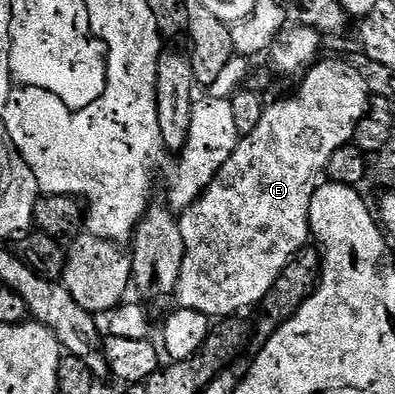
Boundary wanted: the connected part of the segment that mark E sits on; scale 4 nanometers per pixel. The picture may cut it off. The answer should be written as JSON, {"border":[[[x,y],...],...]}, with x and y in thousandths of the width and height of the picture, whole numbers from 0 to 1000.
{"border":[[[813,150],[762,195],[759,211],[765,216],[757,218],[754,236],[747,244],[734,244],[727,254],[704,254],[696,264],[676,261],[648,330],[638,330],[638,340],[605,353],[587,396],[577,401],[577,411],[570,411],[565,426],[547,442],[542,459],[524,472],[519,487],[478,528],[458,541],[456,566],[466,594],[466,655],[456,685],[456,716],[446,734],[448,779],[484,782],[534,807],[592,807],[613,797],[620,782],[651,784],[666,756],[678,746],[678,736],[689,736],[699,706],[709,706],[719,675],[729,675],[729,665],[742,650],[754,647],[787,617],[785,525],[790,523],[790,492],[803,482],[810,449],[823,439],[841,391],[851,391],[851,381],[861,381],[873,365],[894,358],[901,320],[911,310],[911,299],[922,299],[922,289],[937,269],[942,236],[927,221],[924,198],[906,185],[904,173],[889,168],[878,155],[876,162],[866,152]]]}

